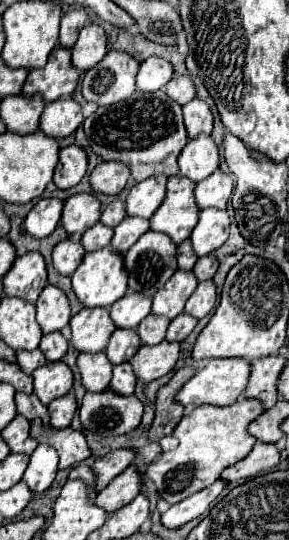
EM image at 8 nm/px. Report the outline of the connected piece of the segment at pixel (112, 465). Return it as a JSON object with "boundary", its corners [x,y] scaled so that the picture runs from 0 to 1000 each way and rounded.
{"boundary":[[[401,831],[401,835],[381,835],[374,843],[360,843],[353,850],[339,850],[311,869],[332,883],[332,906],[353,909],[401,880],[415,880],[464,850],[464,835],[450,831]]]}

